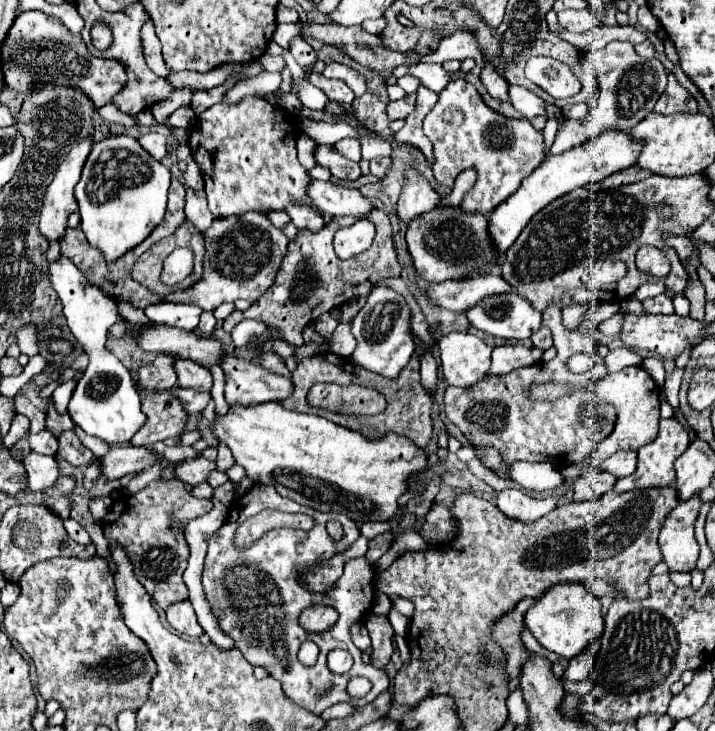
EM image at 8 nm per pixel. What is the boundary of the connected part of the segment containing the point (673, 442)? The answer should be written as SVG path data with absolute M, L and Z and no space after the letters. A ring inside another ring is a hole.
M660 419L660 431L658 437L638 449L638 467L630 477L622 477L616 481L614 489L618 493L626 493L632 489L652 489L652 487L670 487L674 485L674 461L688 449L688 431L674 419Z

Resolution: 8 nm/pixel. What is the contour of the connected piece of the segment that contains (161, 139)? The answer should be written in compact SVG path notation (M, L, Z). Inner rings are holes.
M146 133L146 135L140 135L138 143L158 161L164 159L166 155L166 137L160 135L160 133Z

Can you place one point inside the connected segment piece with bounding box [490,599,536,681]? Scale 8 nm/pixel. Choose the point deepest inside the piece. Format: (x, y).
(506, 633)

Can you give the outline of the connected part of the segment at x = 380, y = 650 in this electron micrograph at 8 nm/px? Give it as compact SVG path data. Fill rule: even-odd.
M372 613L366 623L368 623L370 639L372 639L371 662L374 667L386 667L386 663L390 661L390 655L392 655L394 629L384 615L376 615L376 613Z

